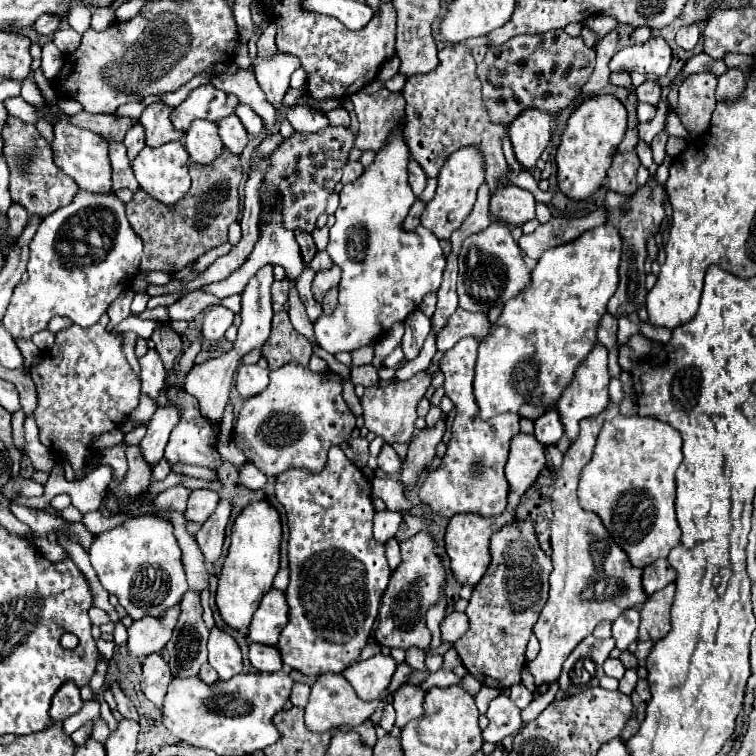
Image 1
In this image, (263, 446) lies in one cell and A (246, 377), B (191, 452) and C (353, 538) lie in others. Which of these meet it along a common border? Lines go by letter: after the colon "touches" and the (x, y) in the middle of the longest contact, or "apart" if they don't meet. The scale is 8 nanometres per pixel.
A: touches (263, 389)
B: apart
C: touches (308, 468)

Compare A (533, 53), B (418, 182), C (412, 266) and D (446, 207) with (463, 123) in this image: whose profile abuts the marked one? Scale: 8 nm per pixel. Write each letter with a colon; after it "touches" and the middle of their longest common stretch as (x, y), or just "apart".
A: touches (482, 100)
B: touches (420, 166)
C: touches (406, 143)
D: touches (462, 148)

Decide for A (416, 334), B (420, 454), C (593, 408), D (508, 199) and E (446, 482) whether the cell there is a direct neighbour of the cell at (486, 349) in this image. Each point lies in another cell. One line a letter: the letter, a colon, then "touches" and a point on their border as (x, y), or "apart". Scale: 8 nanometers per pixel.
A: apart
B: apart
C: touches (574, 374)
D: apart
E: touches (474, 394)

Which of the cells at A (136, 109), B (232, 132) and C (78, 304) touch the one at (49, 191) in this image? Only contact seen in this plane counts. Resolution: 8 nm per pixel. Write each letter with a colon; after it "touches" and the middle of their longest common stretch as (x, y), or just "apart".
A: apart
B: apart
C: touches (62, 206)

